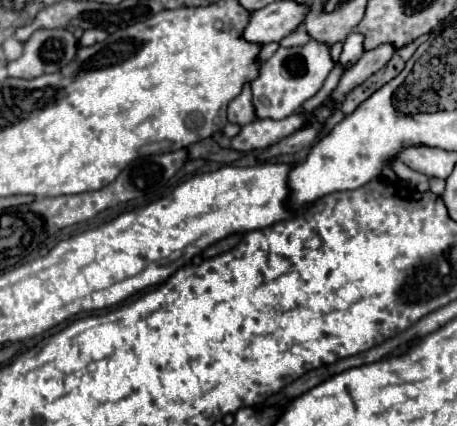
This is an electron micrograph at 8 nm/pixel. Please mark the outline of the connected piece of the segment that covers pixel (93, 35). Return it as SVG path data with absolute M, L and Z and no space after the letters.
M91 28L91 30L85 30L85 32L83 32L83 36L79 38L79 44L81 44L81 46L93 46L93 44L105 40L105 38L107 38L105 32L101 32L99 28Z

